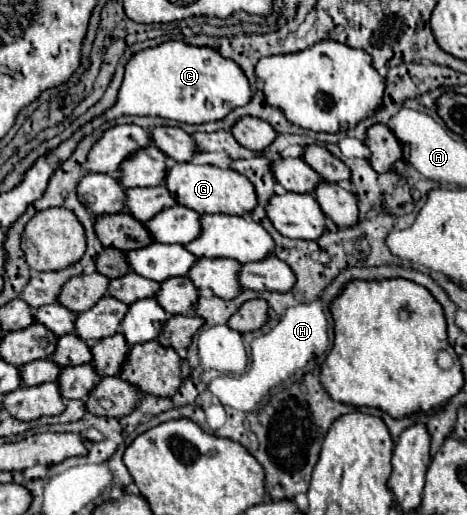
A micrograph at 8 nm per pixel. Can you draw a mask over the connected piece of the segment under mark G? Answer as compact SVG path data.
M176 163L166 171L164 185L180 205L196 213L248 215L256 207L254 185L248 181L248 177L232 169L218 169L212 165L194 165L194 163Z

